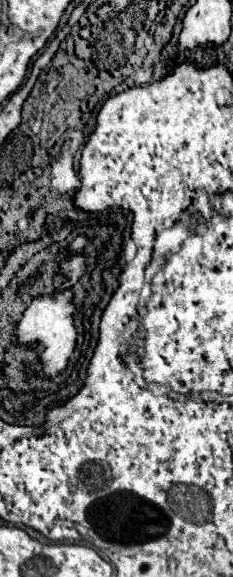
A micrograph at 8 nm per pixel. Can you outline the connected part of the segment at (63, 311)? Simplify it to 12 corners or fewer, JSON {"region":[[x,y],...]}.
{"region":[[84,257],[62,261],[68,277],[60,293],[38,297],[16,333],[44,343],[40,373],[50,377],[74,351],[70,287],[84,271]]}

